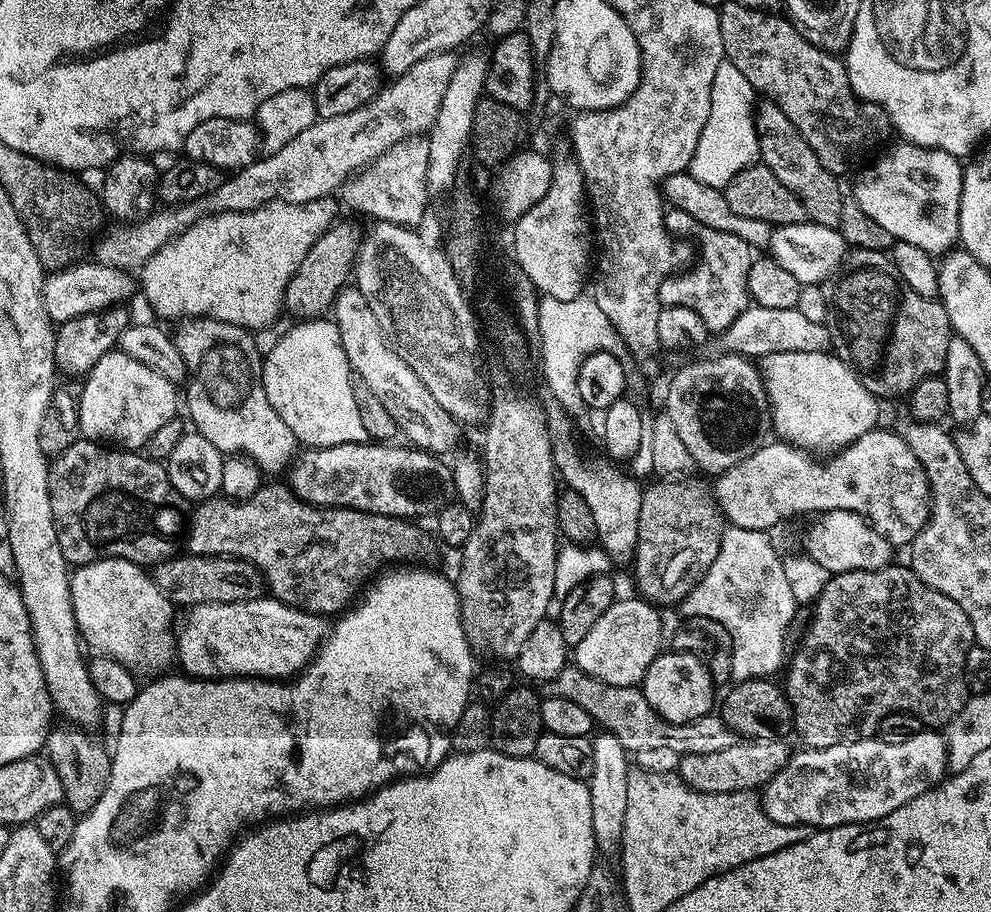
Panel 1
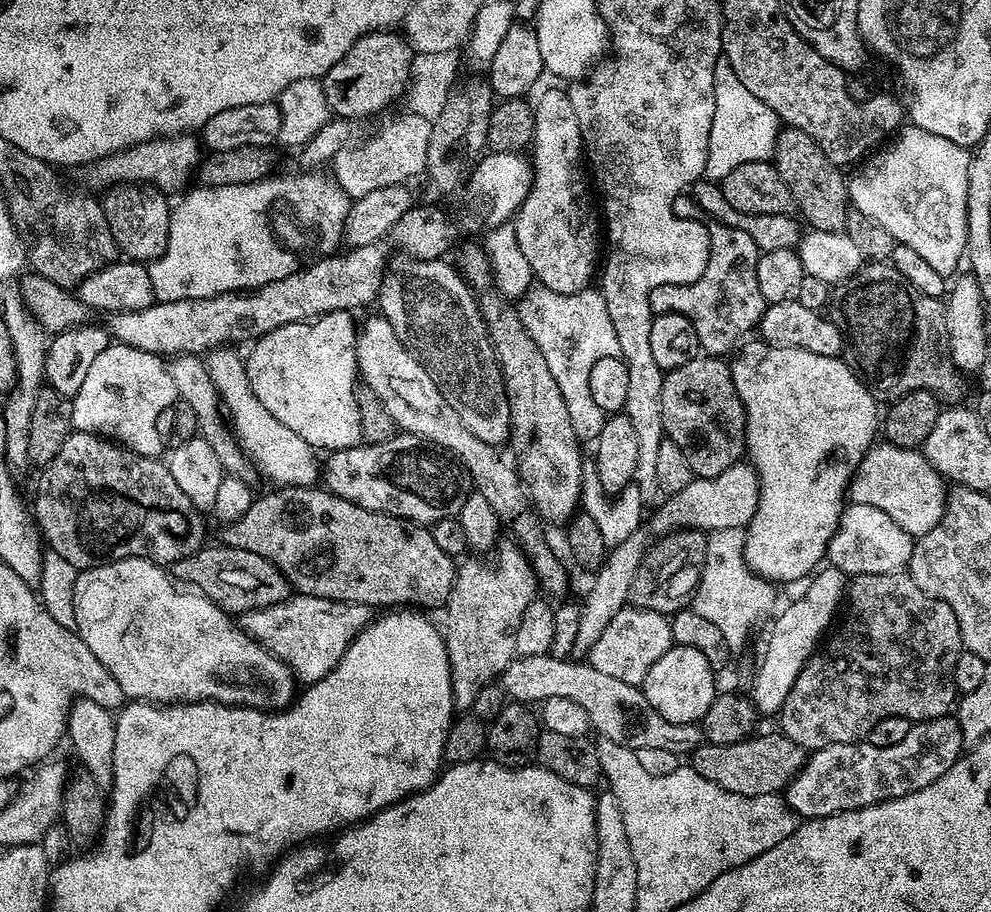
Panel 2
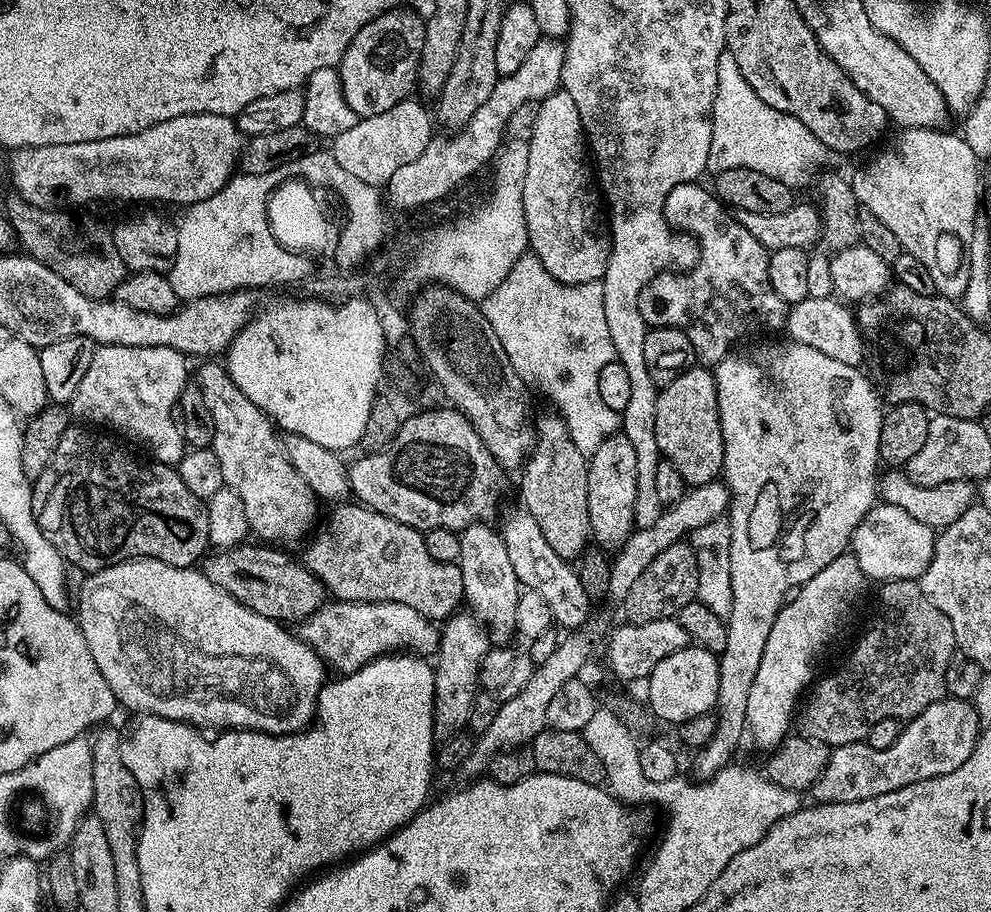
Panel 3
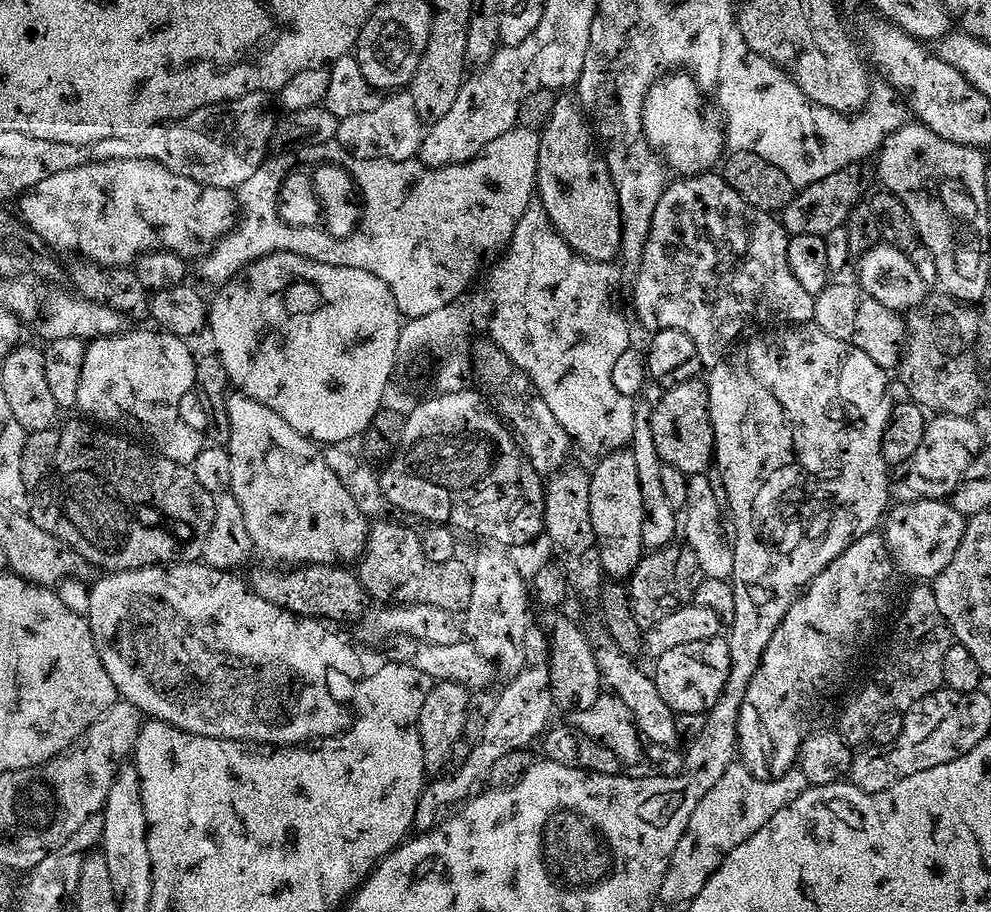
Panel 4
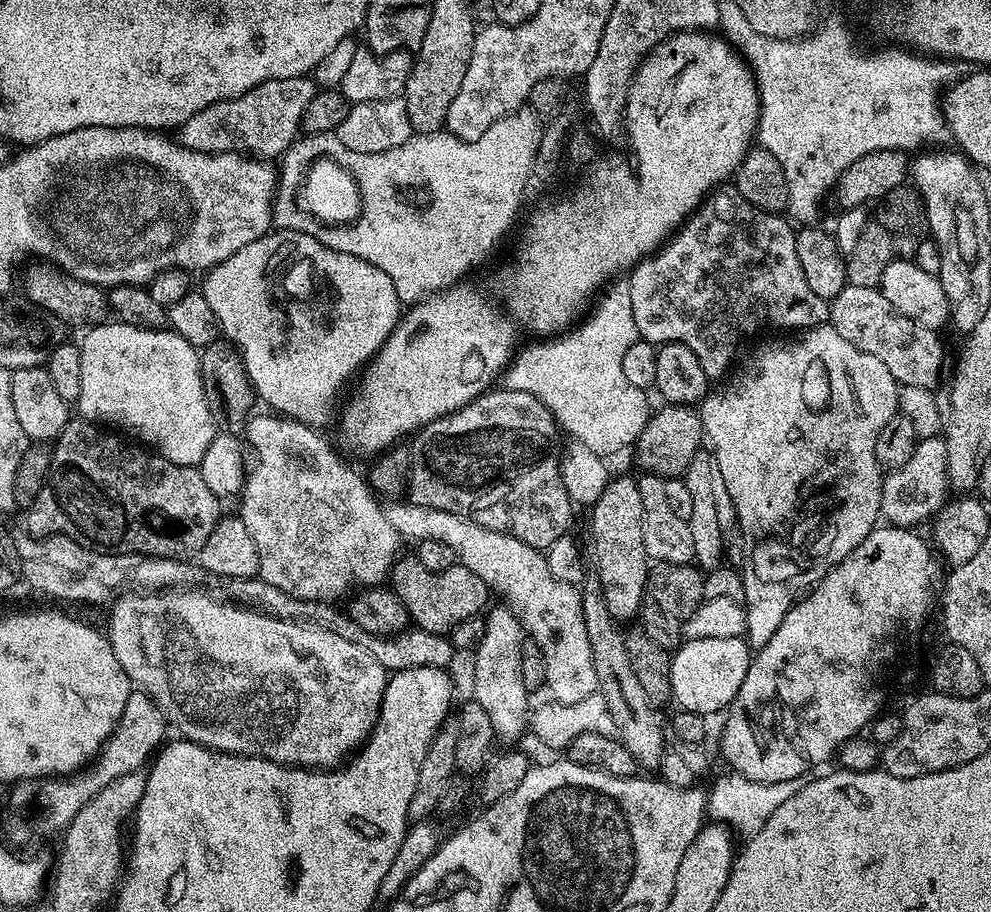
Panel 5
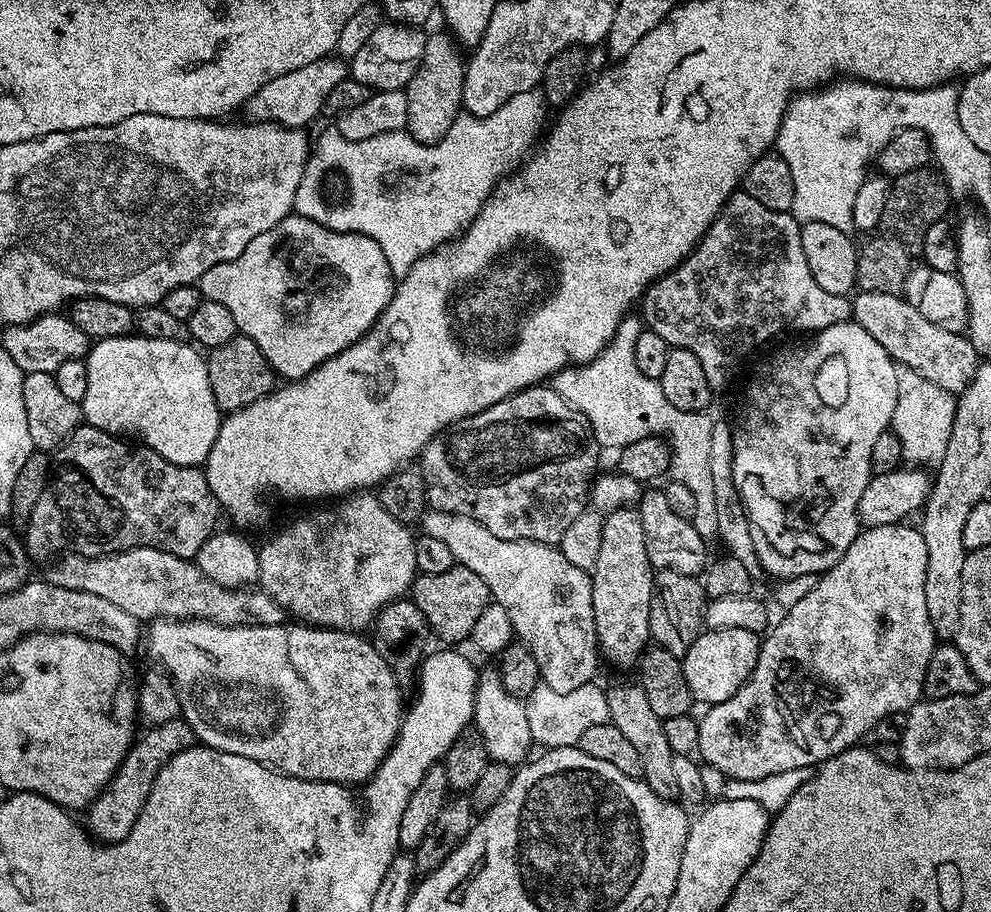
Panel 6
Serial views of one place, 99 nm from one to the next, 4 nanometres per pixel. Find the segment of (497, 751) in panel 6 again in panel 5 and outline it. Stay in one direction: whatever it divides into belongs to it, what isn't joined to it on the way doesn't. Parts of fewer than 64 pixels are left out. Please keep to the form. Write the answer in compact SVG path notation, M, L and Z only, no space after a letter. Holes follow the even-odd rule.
M489 607L488 617L483 617L480 638L474 648L476 657L472 660L470 696L478 702L483 719L493 729L496 727L500 732L512 732L523 718L525 721L526 709L529 707L528 692L524 689L522 678L522 645L520 646L520 639L523 641L526 633L521 628L515 611L511 607L503 607Z

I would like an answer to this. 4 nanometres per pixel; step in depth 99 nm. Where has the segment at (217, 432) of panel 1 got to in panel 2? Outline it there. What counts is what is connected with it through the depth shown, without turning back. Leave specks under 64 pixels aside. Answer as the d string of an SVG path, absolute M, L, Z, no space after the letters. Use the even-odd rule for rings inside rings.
M225 346L211 349L206 356L208 373L210 378L214 378L214 386L220 395L223 411L230 421L232 435L239 440L240 447L248 453L253 465L273 480L273 485L313 487L322 476L321 461L316 461L317 449L308 444L306 438L294 434L290 426L282 426L282 422L278 422L278 418L274 418L274 414L270 414L270 410L266 410L262 402L258 402L250 386L245 357L236 352L239 351L235 347Z

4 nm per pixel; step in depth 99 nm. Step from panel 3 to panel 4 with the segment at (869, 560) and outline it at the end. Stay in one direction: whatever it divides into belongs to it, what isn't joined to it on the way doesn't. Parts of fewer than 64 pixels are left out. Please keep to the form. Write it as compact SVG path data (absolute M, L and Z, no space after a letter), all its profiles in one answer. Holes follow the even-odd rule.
M947 499L916 500L913 504L897 503L889 507L882 521L882 535L888 553L901 573L916 576L917 581L928 582L935 578L958 550L966 527L966 517L954 510Z

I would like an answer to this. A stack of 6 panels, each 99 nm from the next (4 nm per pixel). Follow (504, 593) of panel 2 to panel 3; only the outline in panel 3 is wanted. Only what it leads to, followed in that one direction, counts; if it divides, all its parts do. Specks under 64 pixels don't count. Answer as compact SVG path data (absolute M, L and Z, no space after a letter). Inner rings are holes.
M460 610L443 621L440 647L434 656L434 726L437 741L443 742L468 728L470 709L480 688L480 664L490 651L490 633L471 611Z

